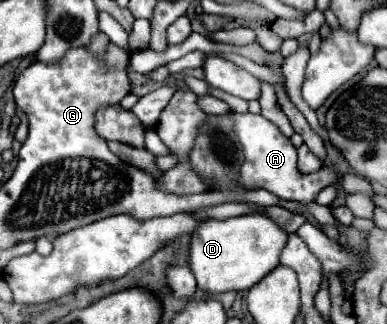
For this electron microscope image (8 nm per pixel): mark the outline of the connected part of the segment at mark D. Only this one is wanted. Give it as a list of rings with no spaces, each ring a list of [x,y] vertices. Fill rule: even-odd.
[[[246,214],[226,220],[202,220],[190,234],[188,266],[198,282],[198,288],[208,294],[220,294],[228,290],[248,290],[260,276],[278,266],[280,250],[286,244],[288,234],[280,232],[272,220],[262,214]]]

